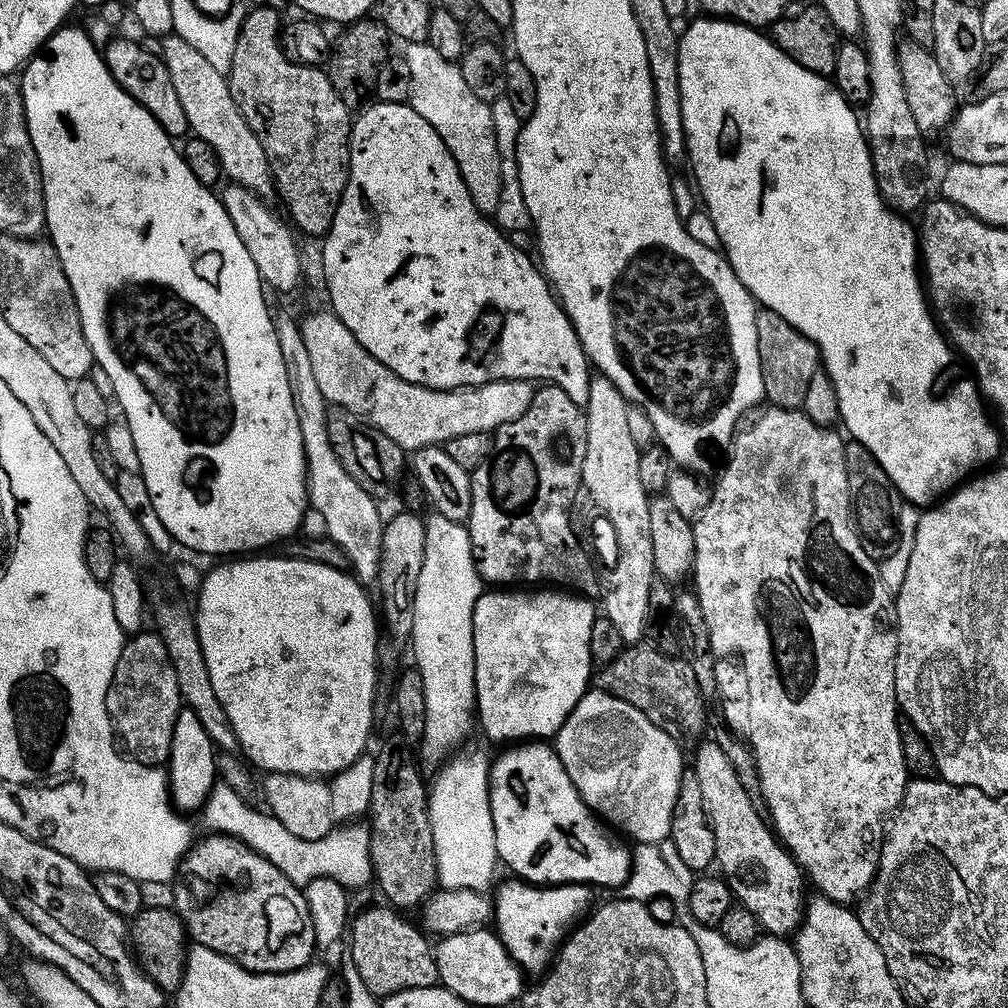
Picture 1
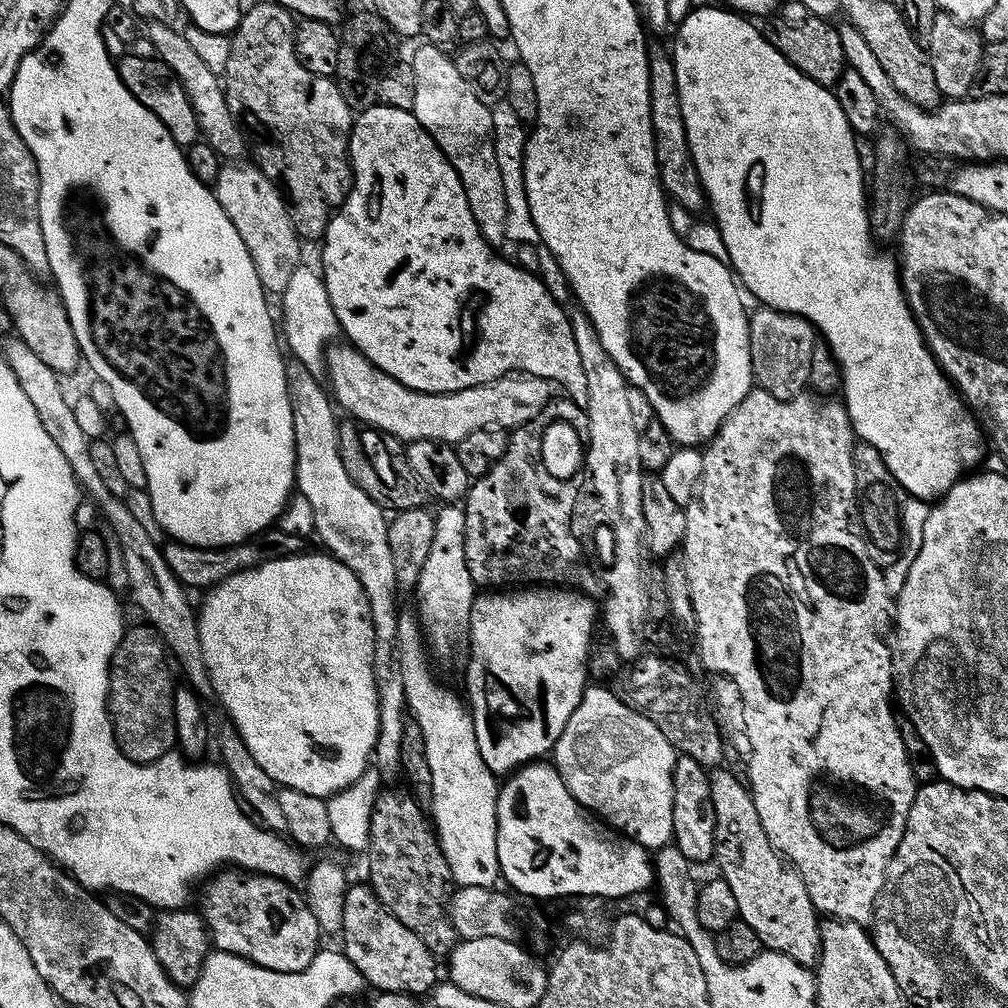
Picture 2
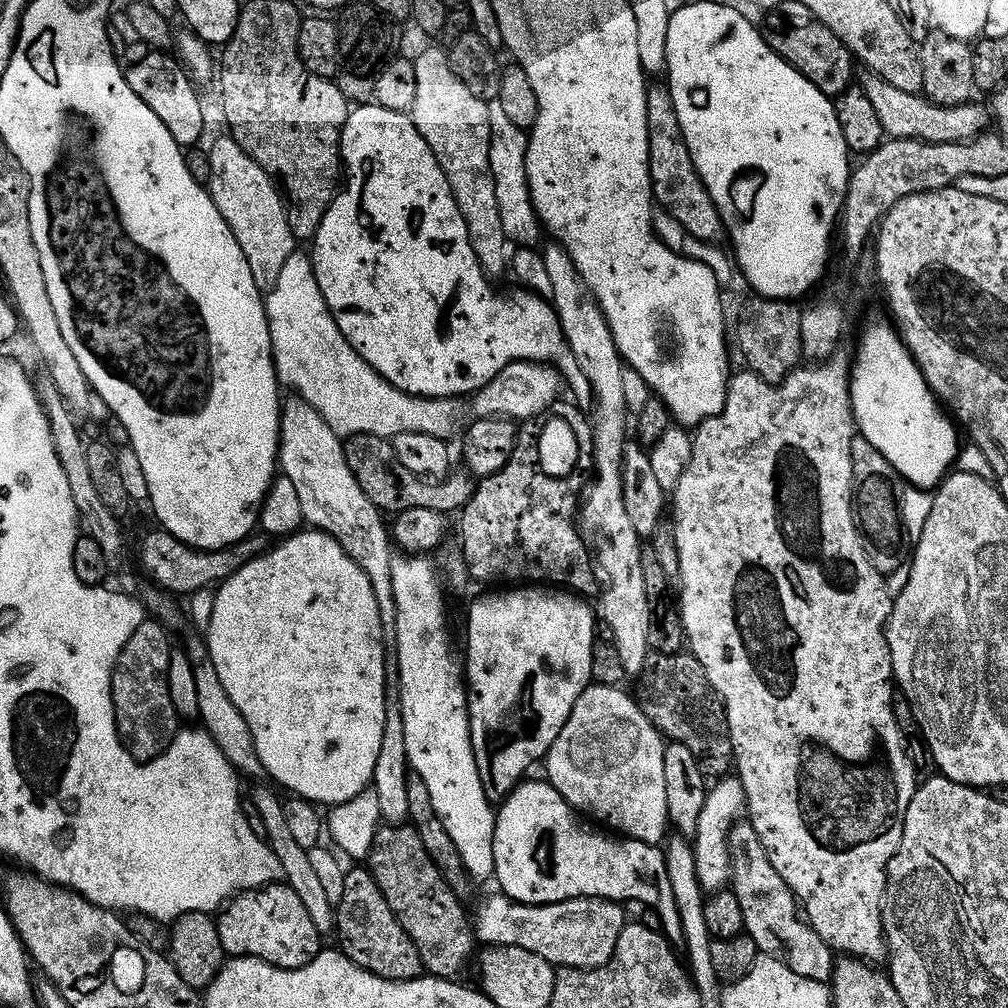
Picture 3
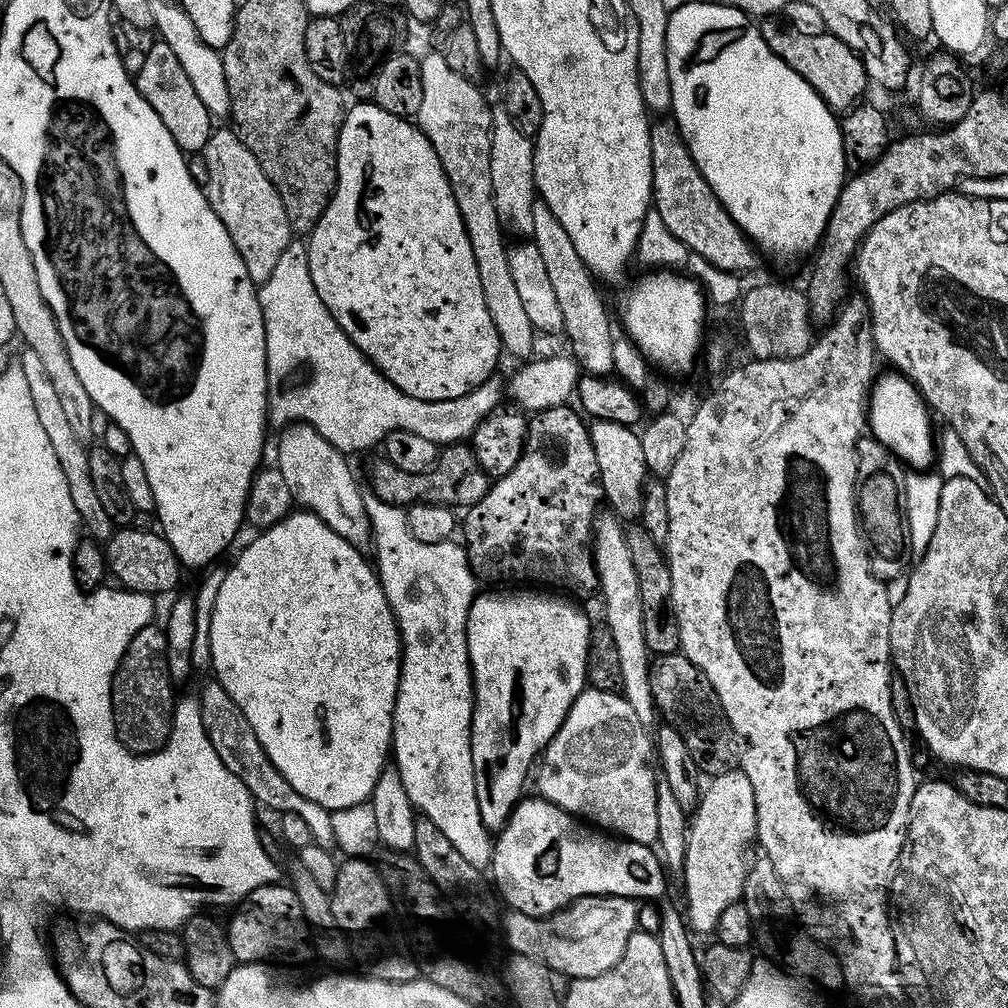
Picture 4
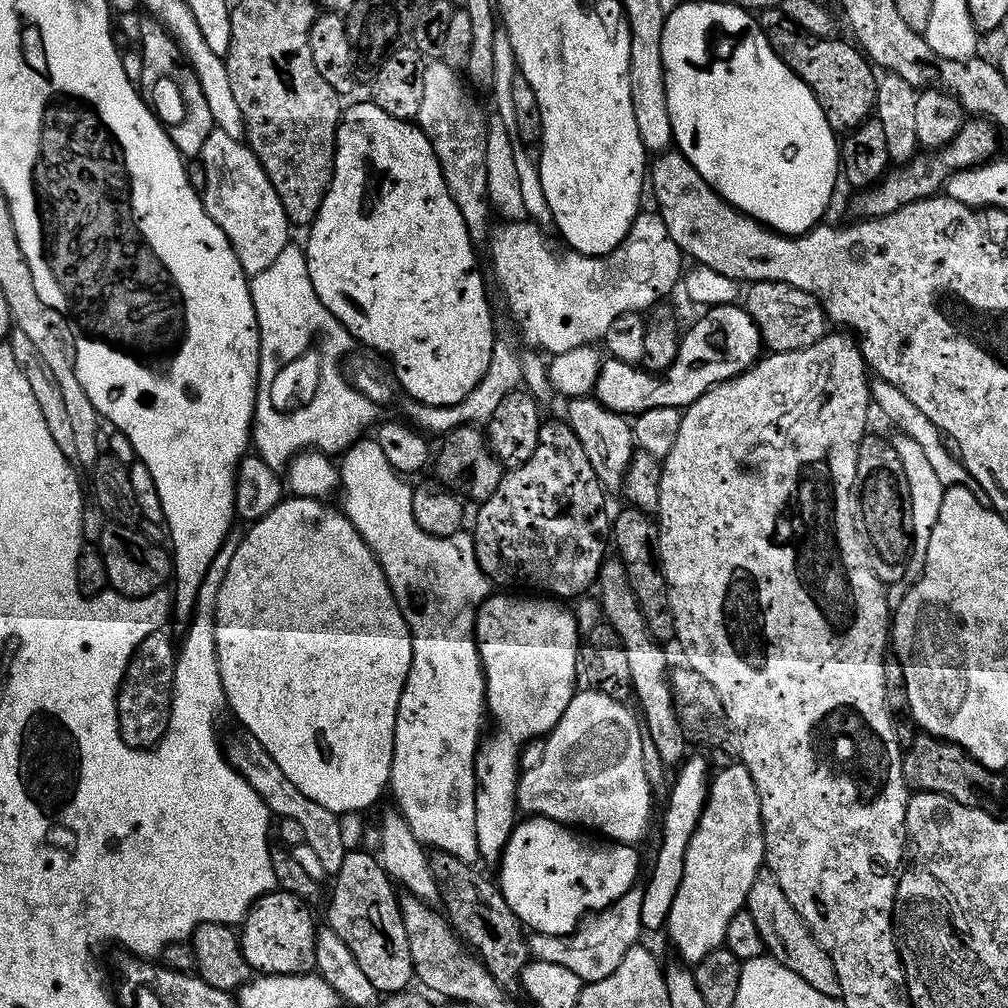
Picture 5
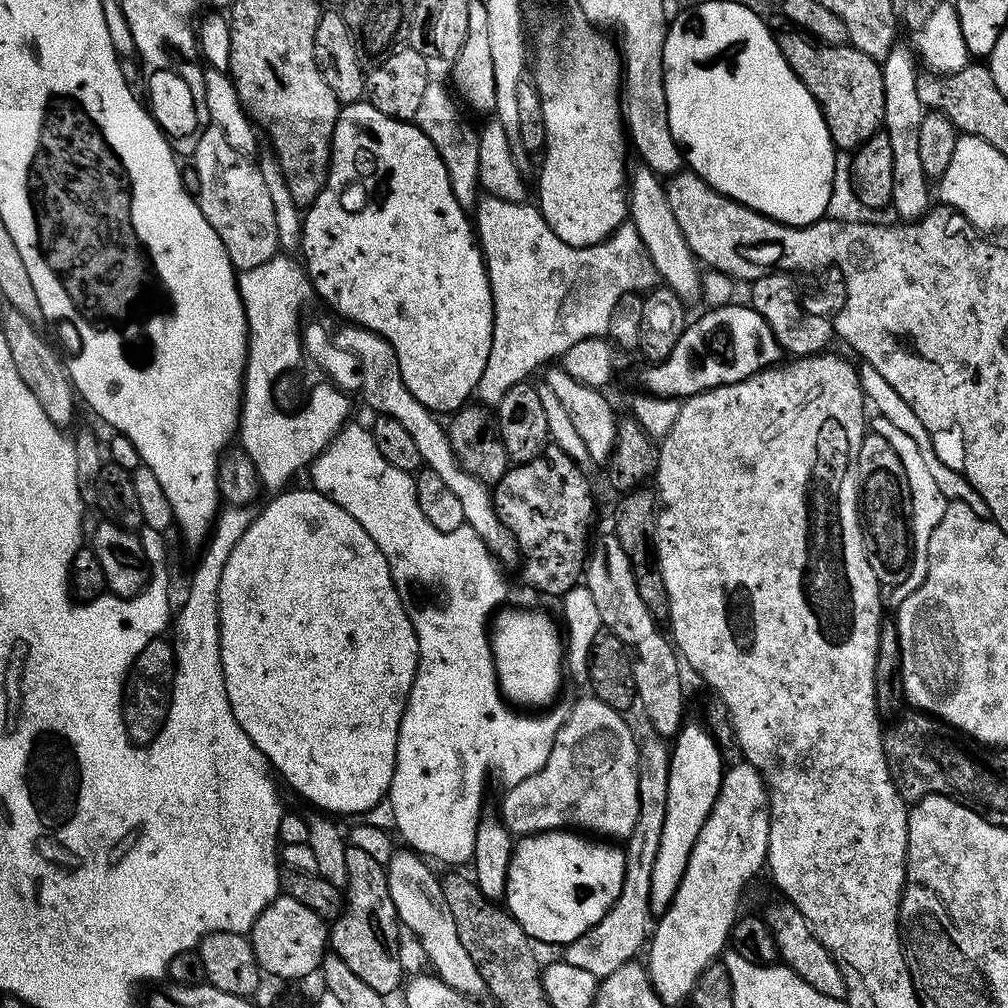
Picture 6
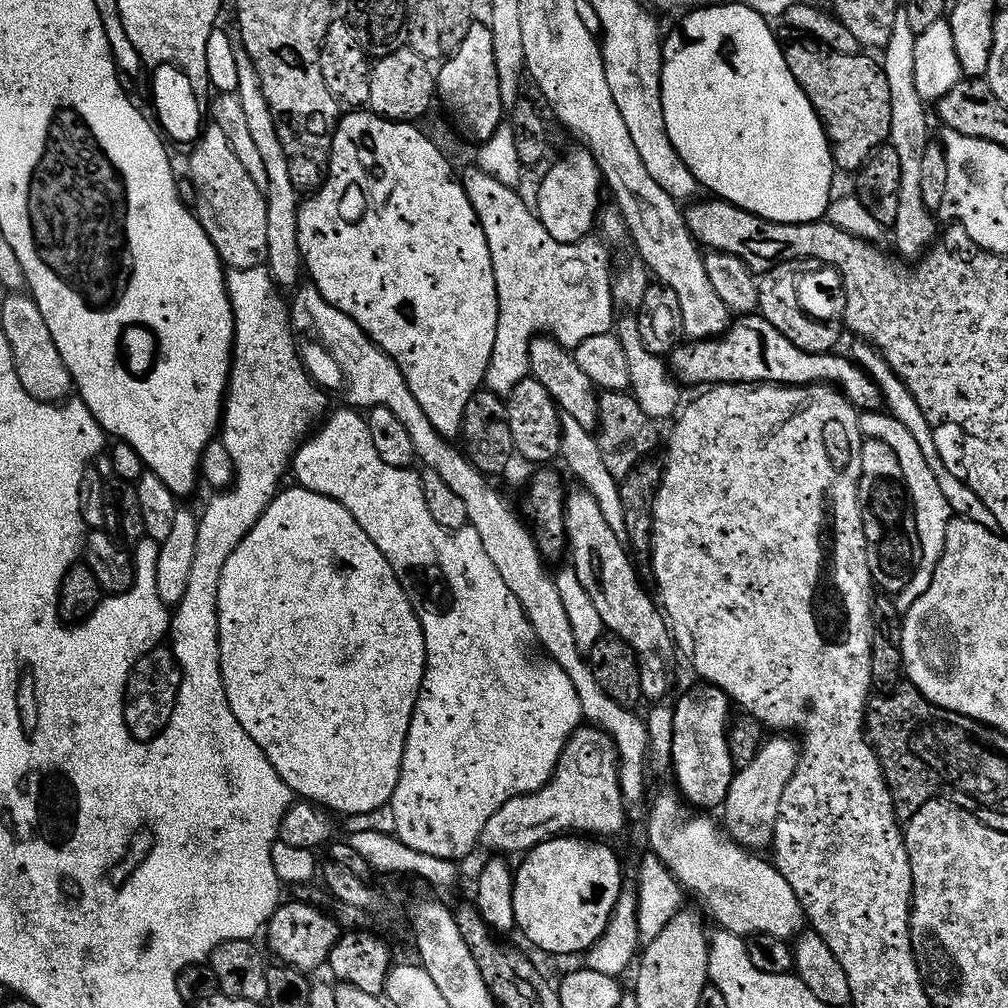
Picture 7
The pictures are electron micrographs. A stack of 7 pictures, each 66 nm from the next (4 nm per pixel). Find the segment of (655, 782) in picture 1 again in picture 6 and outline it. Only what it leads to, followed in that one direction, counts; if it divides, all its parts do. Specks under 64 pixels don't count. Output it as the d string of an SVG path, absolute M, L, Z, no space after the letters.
M595 698L587 699L580 700L572 709L567 709L564 724L558 730L556 741L550 750L550 758L546 758L546 766L517 779L520 781L505 794L498 817L513 837L533 836L536 832L553 830L583 830L604 838L626 838L634 830L639 812L637 733L632 733L631 726L624 721L625 717L606 706L606 702Z

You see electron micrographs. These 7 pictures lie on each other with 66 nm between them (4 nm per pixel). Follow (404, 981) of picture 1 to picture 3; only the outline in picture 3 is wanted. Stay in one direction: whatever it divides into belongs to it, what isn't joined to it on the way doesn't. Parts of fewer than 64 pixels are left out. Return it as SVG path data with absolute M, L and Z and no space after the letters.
M349 867L344 874L344 893L335 906L335 935L340 935L339 951L358 966L387 980L412 980L421 975L419 952L390 910L378 882L367 867Z

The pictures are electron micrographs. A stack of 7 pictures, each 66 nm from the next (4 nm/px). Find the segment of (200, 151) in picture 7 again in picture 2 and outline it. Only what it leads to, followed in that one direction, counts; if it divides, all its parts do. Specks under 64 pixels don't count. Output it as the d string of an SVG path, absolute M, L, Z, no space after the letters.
M228 162L219 169L214 191L222 210L226 210L226 218L234 222L238 238L242 238L242 242L246 242L246 250L250 250L254 270L258 270L258 282L264 287L265 293L282 294L290 282L290 274L294 274L302 262L302 241L294 230L294 222L290 222L288 205L280 189L259 167L240 163L244 162Z

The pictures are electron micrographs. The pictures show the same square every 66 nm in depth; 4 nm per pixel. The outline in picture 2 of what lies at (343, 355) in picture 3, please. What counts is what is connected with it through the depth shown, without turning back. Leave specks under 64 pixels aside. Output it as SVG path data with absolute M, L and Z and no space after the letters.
M301 262L294 274L290 274L290 282L279 300L280 312L284 315L282 340L286 348L288 343L290 356L306 366L309 372L323 373L325 351L341 335L334 306L330 306L330 294L326 294L323 275L317 269L315 272L314 269L307 268L307 263Z

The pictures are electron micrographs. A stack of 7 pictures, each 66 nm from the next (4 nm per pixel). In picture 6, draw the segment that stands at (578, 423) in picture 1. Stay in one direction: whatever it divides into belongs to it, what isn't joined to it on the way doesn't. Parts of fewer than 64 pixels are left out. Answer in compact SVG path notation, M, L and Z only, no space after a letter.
M549 446L544 449L541 455L535 456L534 459L528 460L525 464L516 464L515 466L509 467L508 473L506 473L505 476L495 484L494 491L492 492L492 503L496 506L496 512L500 516L500 521L508 528L509 535L511 535L516 542L521 578L524 579L530 587L537 588L538 591L545 592L548 596L555 596L555 598L562 597L565 592L570 591L572 587L578 584L578 581L583 577L584 566L590 551L588 527L592 524L592 497L594 496L594 488L592 484L587 486L587 488L584 488L584 484L589 481L589 477L586 476L580 480L580 476L583 473L585 473L585 471L581 469L575 461L570 459L560 448Z

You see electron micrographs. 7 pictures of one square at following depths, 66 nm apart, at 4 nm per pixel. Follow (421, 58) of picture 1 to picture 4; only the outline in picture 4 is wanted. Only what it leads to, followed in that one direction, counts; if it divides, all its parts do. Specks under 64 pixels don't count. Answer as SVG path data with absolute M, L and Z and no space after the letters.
M431 51L420 60L422 106L414 120L434 146L452 187L454 202L458 202L458 210L466 226L466 238L470 238L470 250L474 250L474 266L478 266L478 282L482 282L482 298L486 298L486 306L496 329L500 331L503 351L517 356L517 361L527 362L534 356L534 329L526 314L526 306L522 306L522 298L518 298L518 286L514 286L514 278L510 274L508 252L504 248L506 233L494 206L496 191L490 178L492 110L489 101L484 101L483 94L475 88L477 85L450 68L443 51Z

